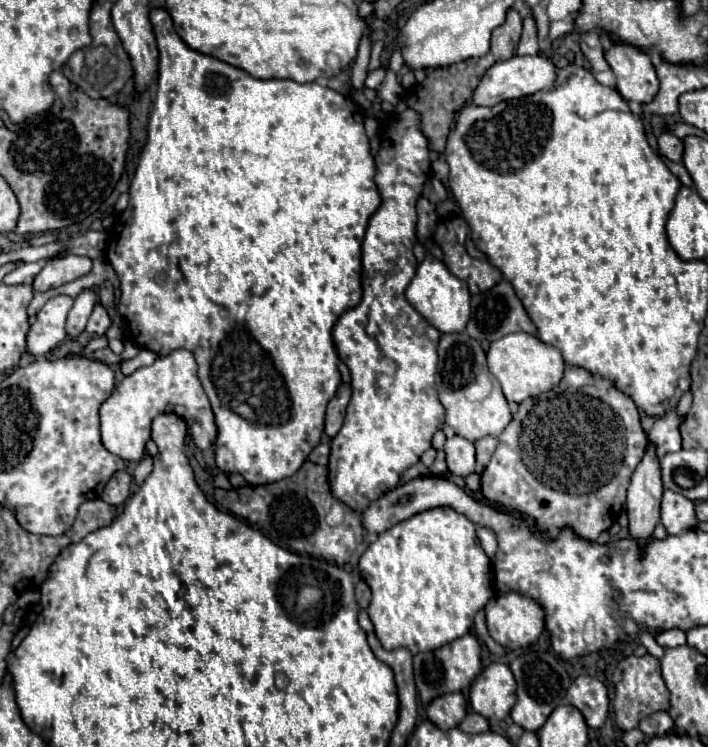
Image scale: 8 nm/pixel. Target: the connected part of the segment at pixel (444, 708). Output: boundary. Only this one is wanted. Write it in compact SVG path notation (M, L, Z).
M449 692L443 696L437 696L427 704L427 716L437 726L443 726L443 730L455 728L459 724L459 718L465 714L465 696L461 692Z

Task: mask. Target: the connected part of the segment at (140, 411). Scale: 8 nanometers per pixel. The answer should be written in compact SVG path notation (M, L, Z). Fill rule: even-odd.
M173 350L167 356L159 356L155 364L137 368L115 386L115 390L99 408L103 446L123 460L139 462L145 454L145 444L151 438L151 422L163 412L179 414L189 424L191 438L197 448L205 450L213 444L217 436L215 418L207 394L197 378L197 362L189 350Z

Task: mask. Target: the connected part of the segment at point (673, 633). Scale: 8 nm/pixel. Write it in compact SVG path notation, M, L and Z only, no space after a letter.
M677 628L665 630L665 632L657 634L655 640L657 640L657 644L663 646L663 648L675 648L675 646L685 644L685 632L683 632L683 630L677 630Z

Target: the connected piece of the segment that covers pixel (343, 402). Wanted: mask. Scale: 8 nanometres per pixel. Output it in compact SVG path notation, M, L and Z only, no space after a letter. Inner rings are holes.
M341 384L337 394L335 394L335 398L327 406L327 422L325 422L325 434L327 436L333 438L339 432L349 400L351 400L351 386L349 384Z

